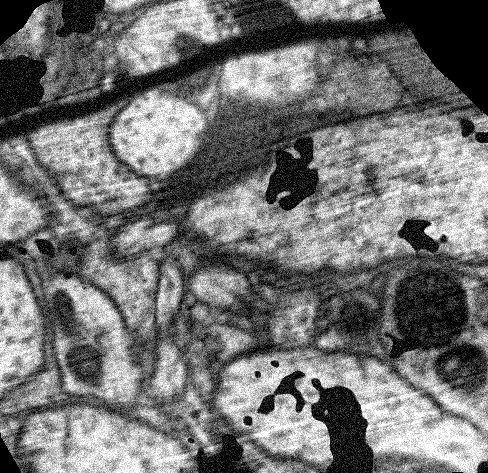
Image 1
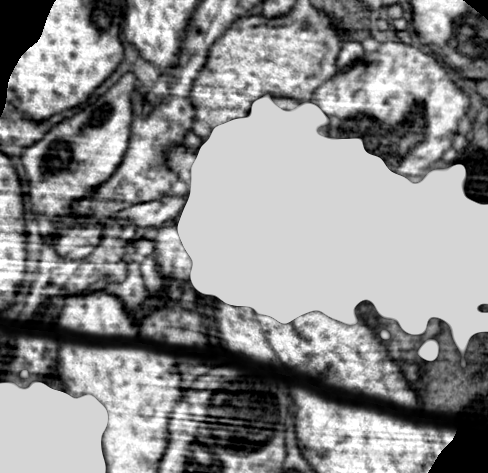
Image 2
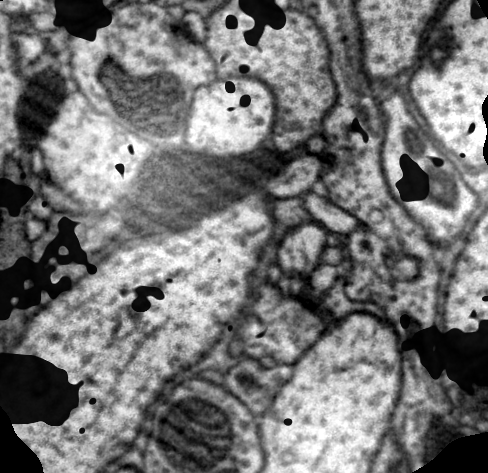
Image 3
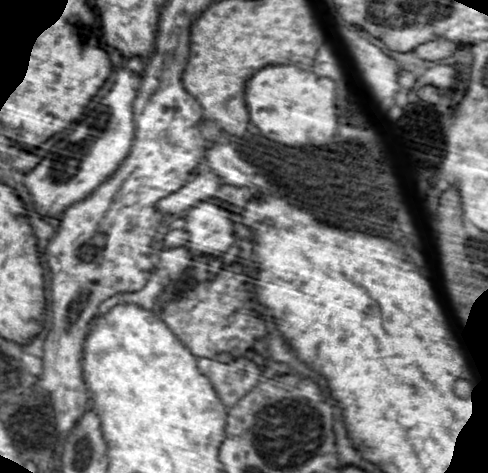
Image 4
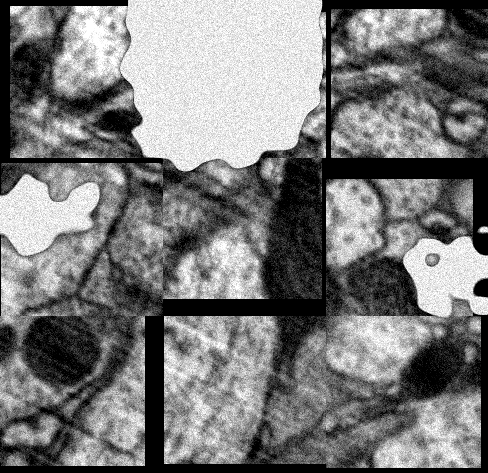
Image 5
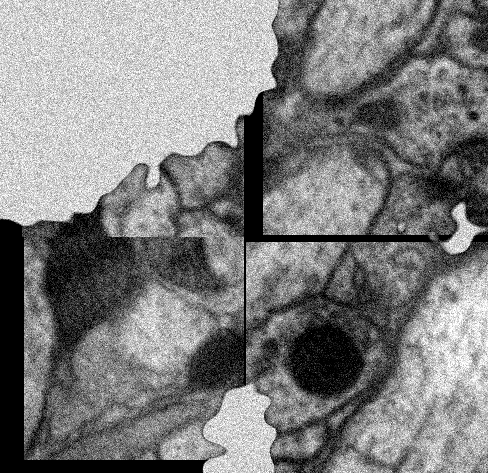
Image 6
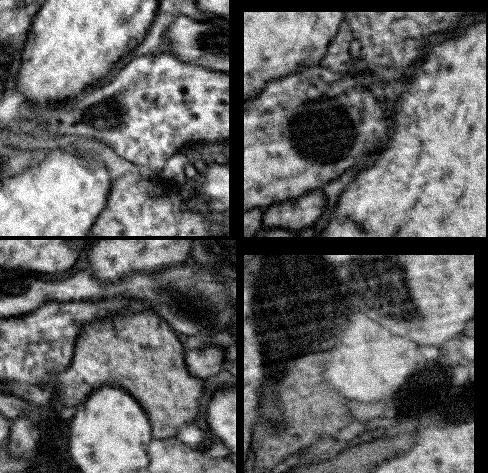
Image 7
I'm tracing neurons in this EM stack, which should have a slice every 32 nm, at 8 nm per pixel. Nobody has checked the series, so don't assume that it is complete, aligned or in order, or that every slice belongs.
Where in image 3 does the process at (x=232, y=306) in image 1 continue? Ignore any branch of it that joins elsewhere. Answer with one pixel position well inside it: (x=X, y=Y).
(x=300, y=249)

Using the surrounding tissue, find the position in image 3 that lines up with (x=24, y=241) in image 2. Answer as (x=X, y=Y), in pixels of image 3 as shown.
(x=454, y=279)

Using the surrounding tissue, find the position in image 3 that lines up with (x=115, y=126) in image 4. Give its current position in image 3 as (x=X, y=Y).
(x=399, y=146)

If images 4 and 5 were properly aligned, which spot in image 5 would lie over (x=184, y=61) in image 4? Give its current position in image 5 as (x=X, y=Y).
(x=362, y=98)

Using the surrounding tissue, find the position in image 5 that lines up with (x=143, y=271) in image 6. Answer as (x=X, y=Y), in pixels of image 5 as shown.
(x=349, y=306)

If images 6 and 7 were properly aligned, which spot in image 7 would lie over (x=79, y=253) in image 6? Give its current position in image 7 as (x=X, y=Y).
(x=286, y=285)

